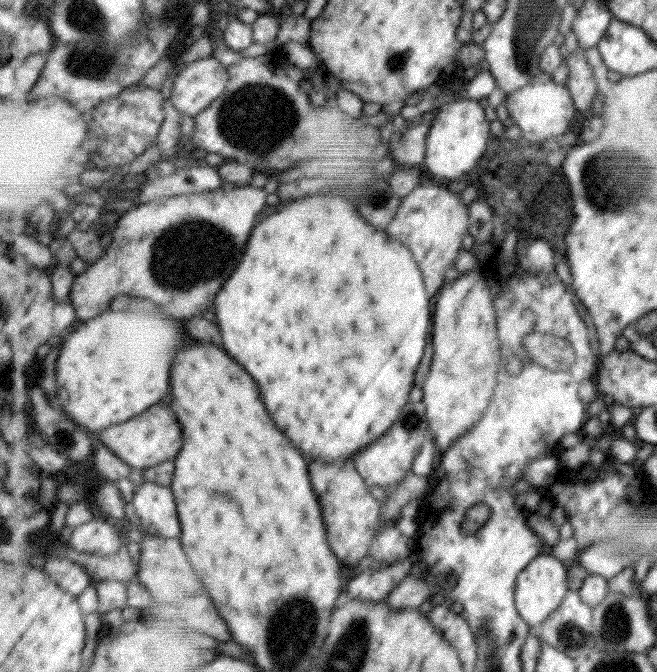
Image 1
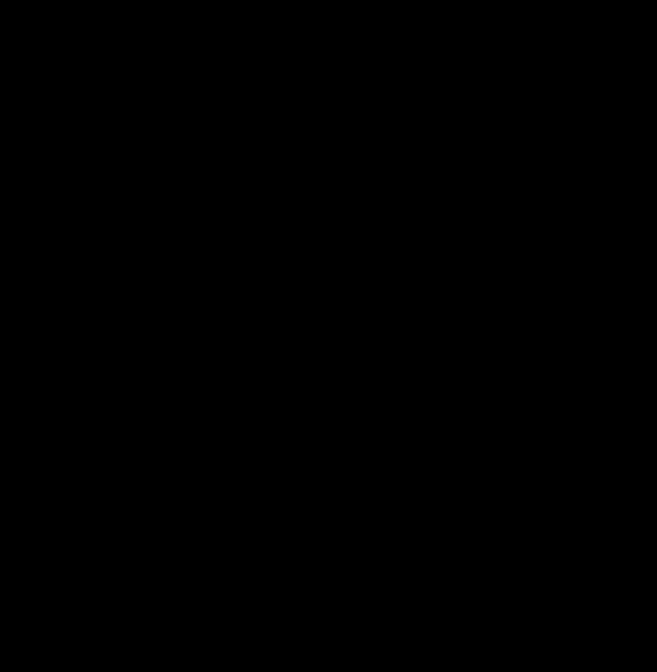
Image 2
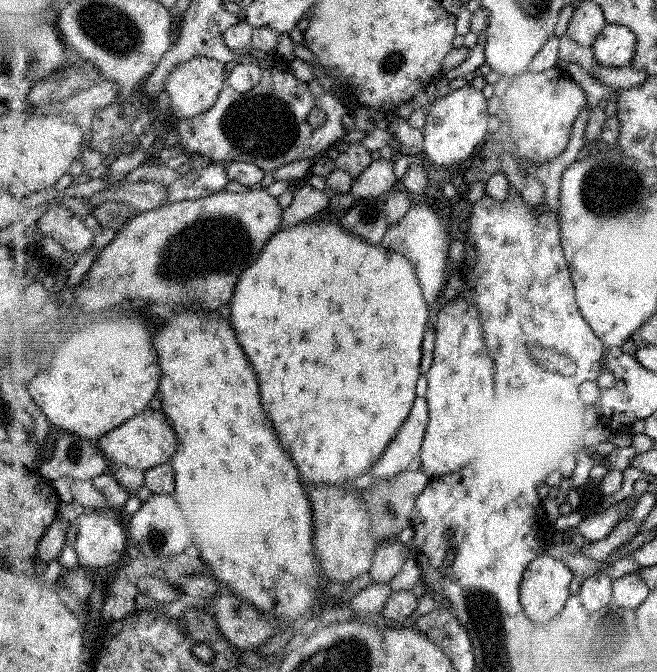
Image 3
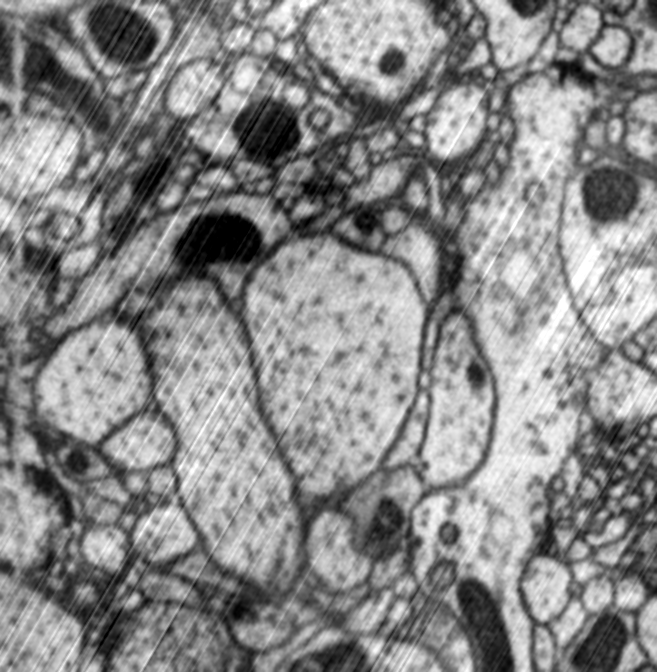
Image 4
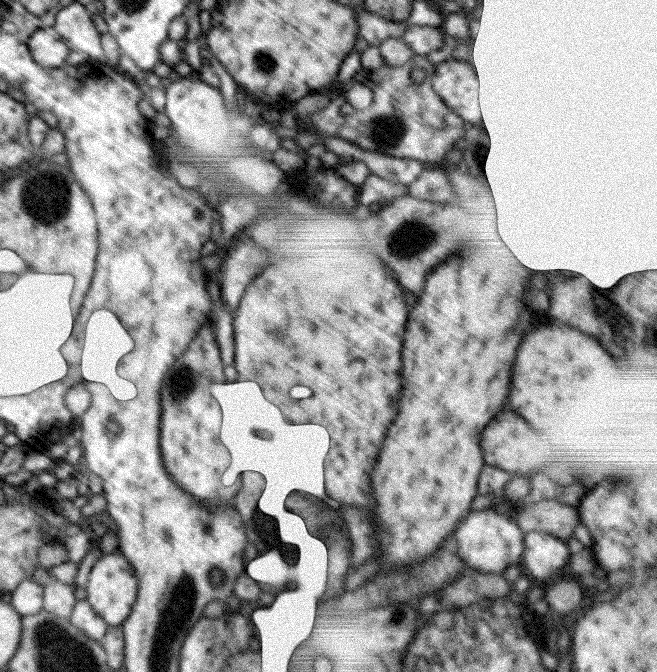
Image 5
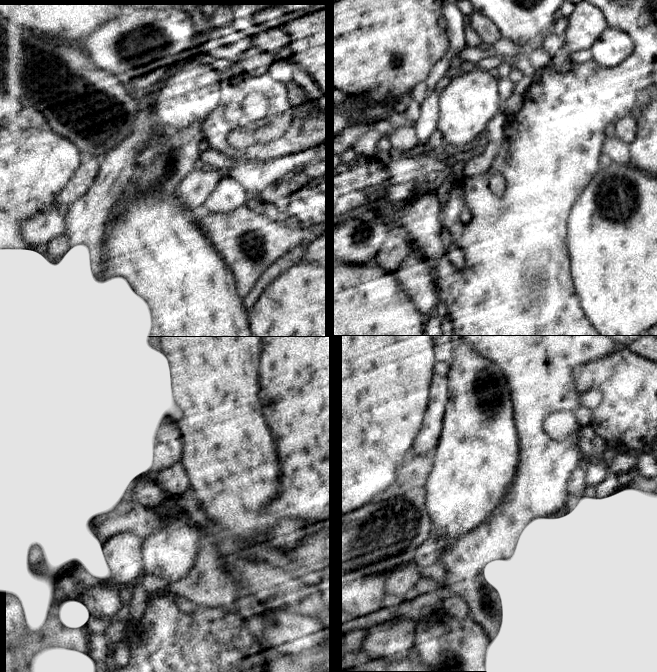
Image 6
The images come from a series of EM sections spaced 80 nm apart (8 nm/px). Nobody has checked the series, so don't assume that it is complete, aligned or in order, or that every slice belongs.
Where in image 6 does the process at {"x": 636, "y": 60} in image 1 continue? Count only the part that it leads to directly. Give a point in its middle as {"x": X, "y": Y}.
{"x": 613, "y": 45}

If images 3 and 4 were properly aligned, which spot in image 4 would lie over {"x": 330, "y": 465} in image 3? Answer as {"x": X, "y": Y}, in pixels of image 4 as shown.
{"x": 330, "y": 465}

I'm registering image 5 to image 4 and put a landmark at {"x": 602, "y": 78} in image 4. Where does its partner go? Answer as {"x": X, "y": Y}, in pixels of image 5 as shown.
{"x": 54, "y": 78}

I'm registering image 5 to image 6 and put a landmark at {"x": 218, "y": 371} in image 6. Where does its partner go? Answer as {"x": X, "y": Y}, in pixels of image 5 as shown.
{"x": 443, "y": 371}

